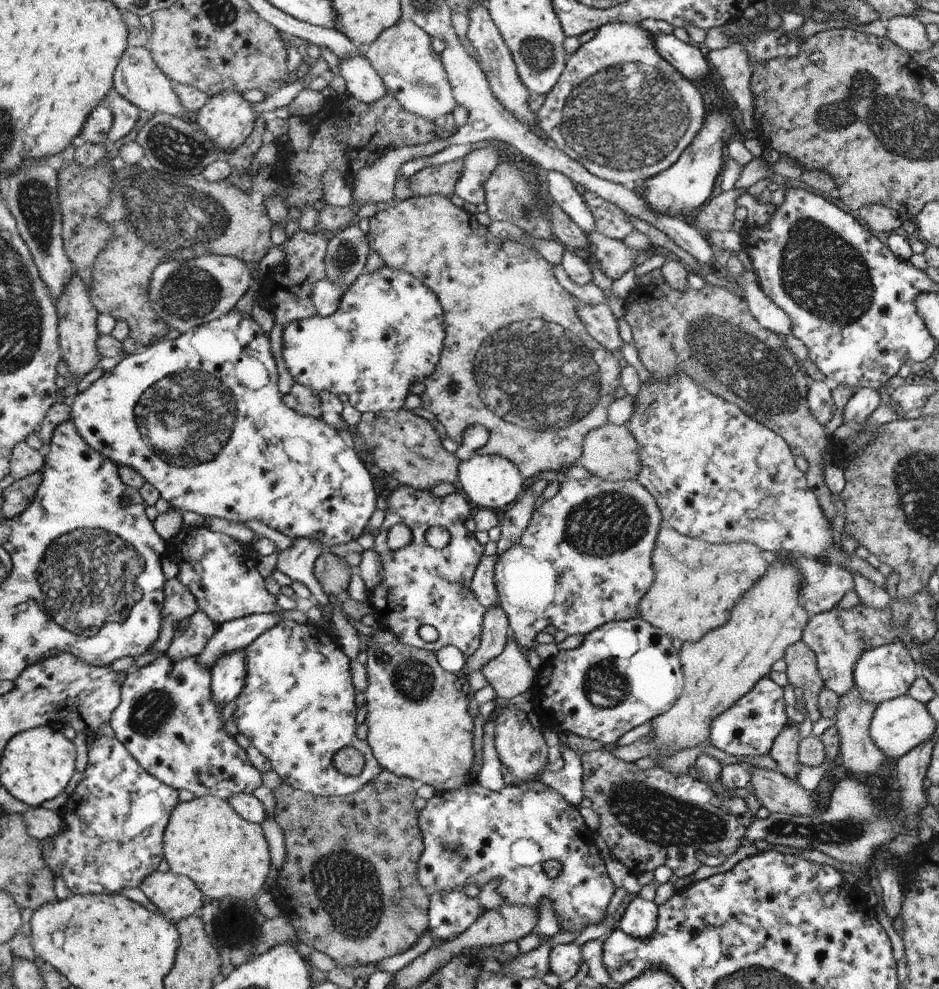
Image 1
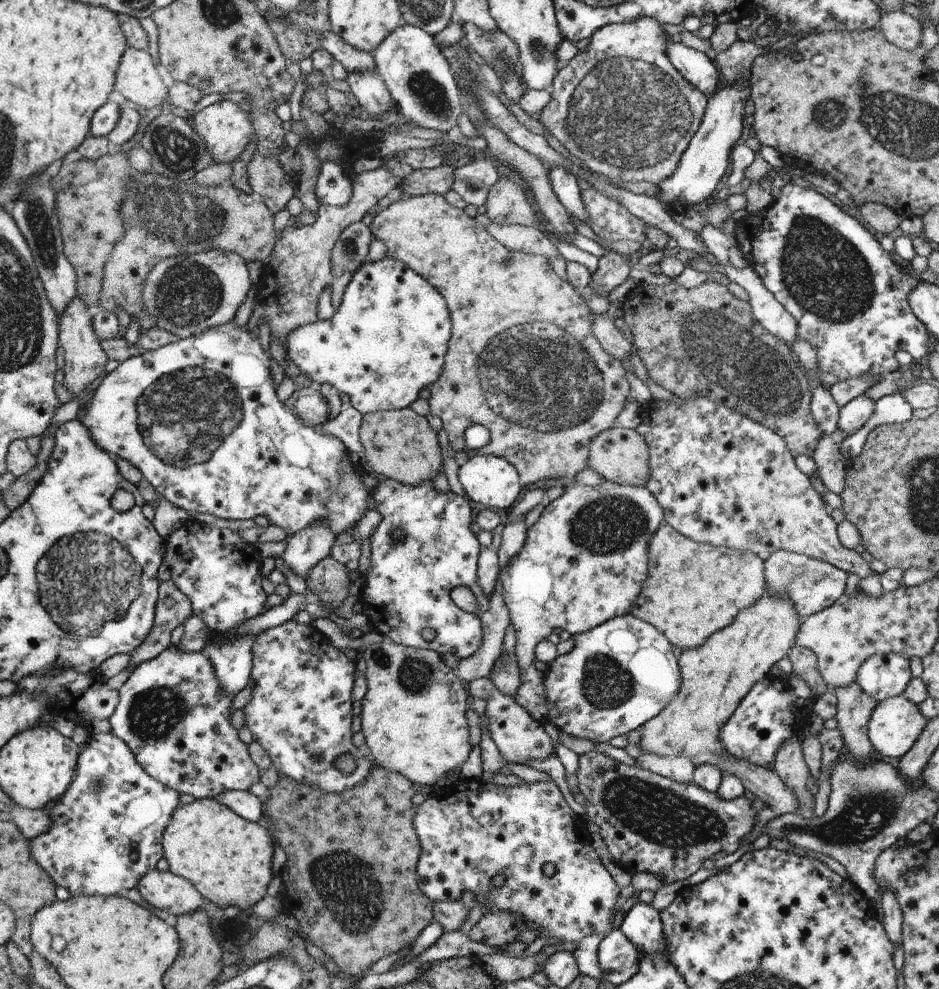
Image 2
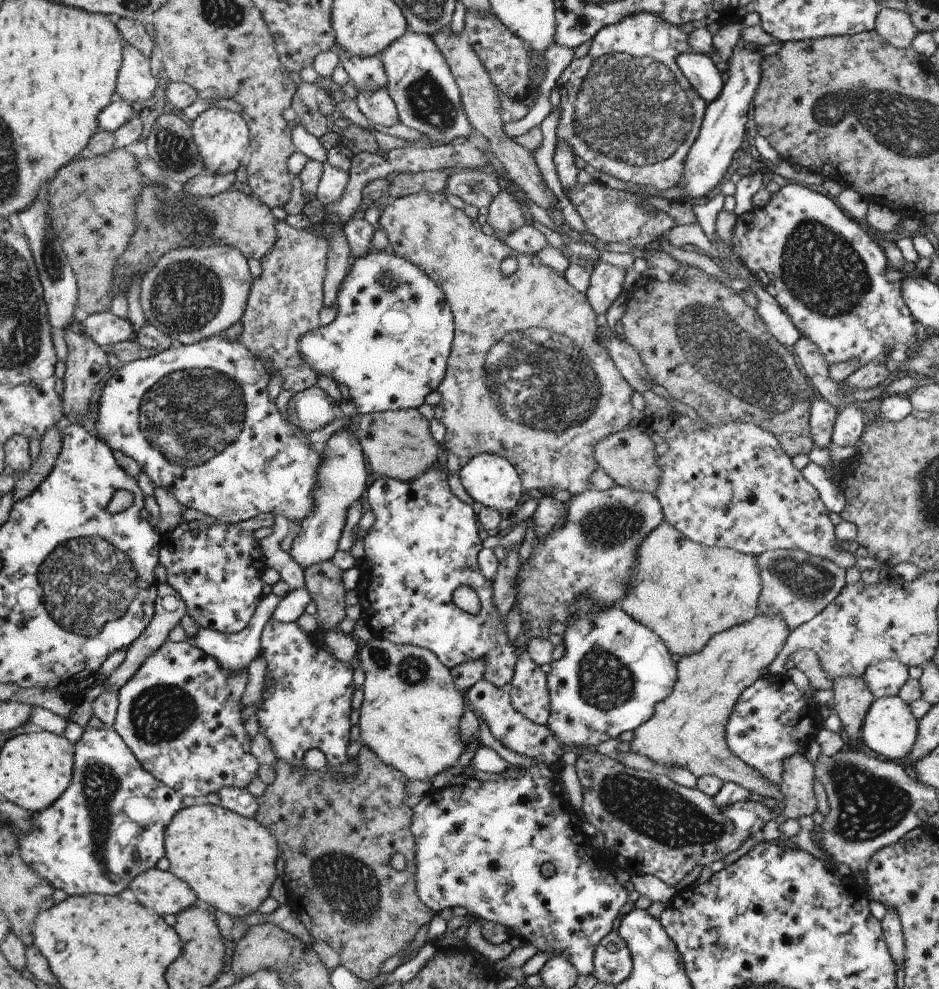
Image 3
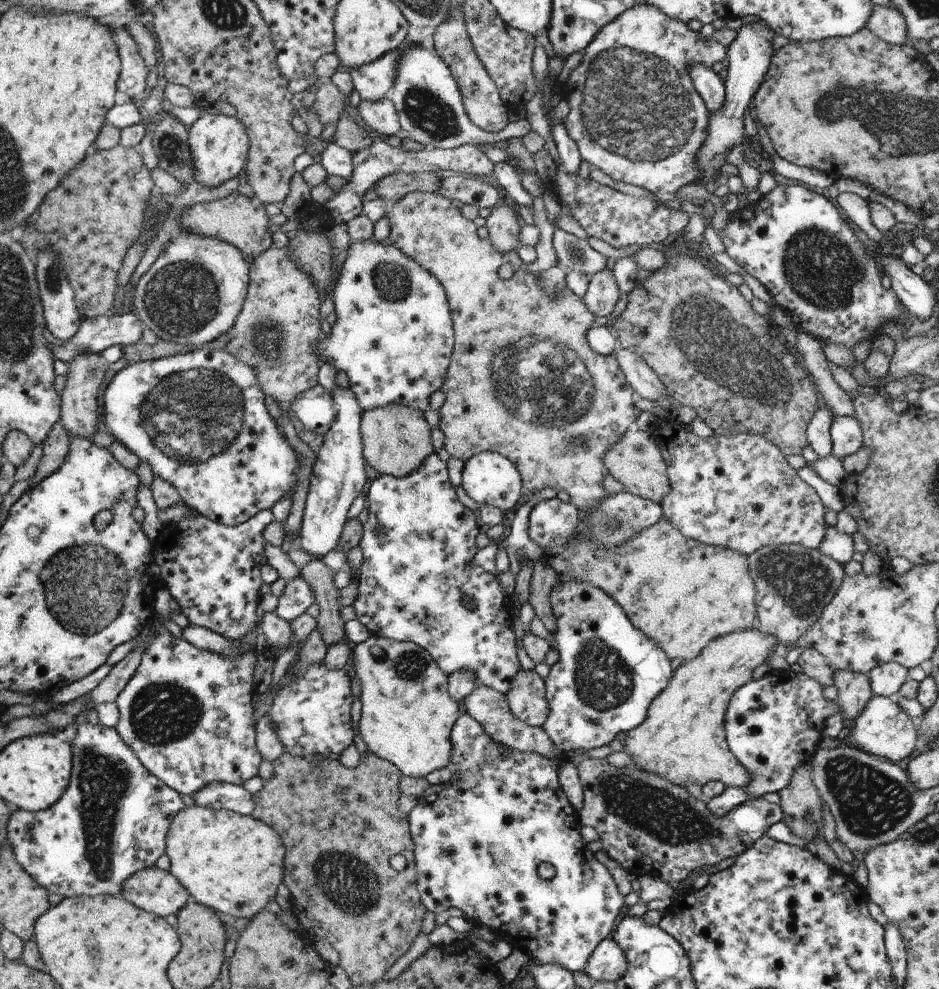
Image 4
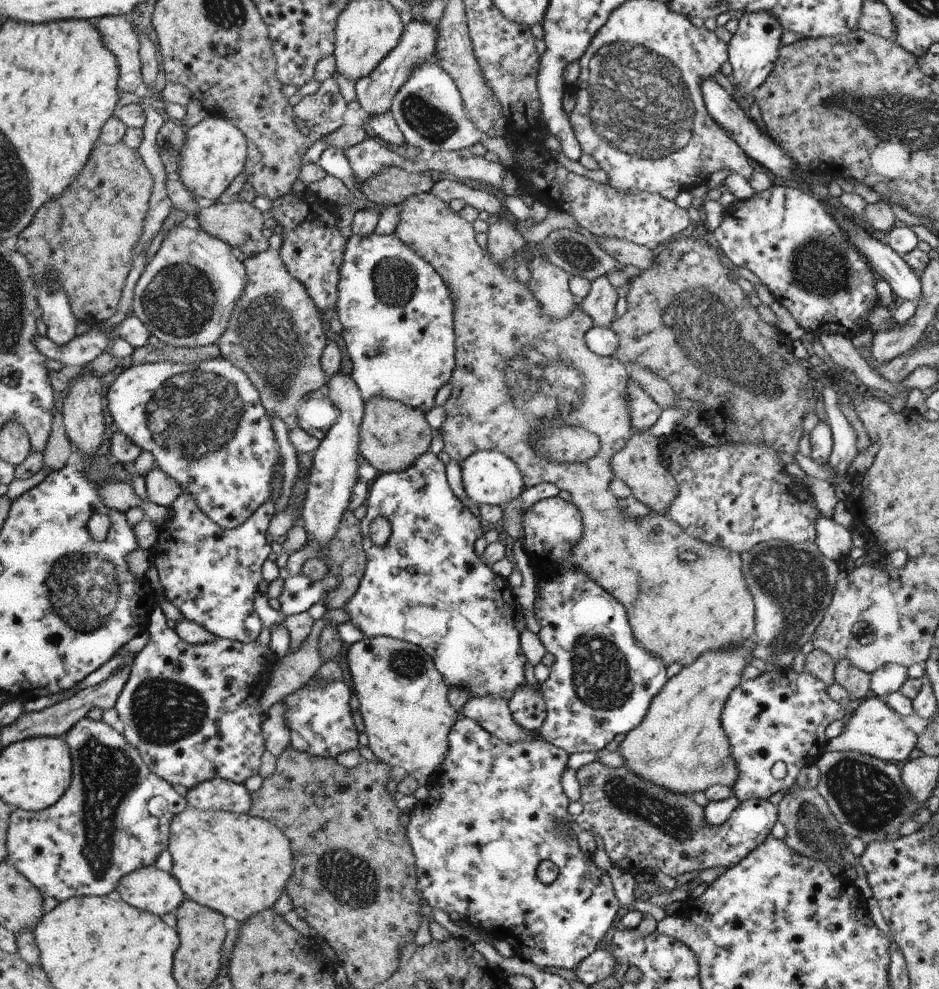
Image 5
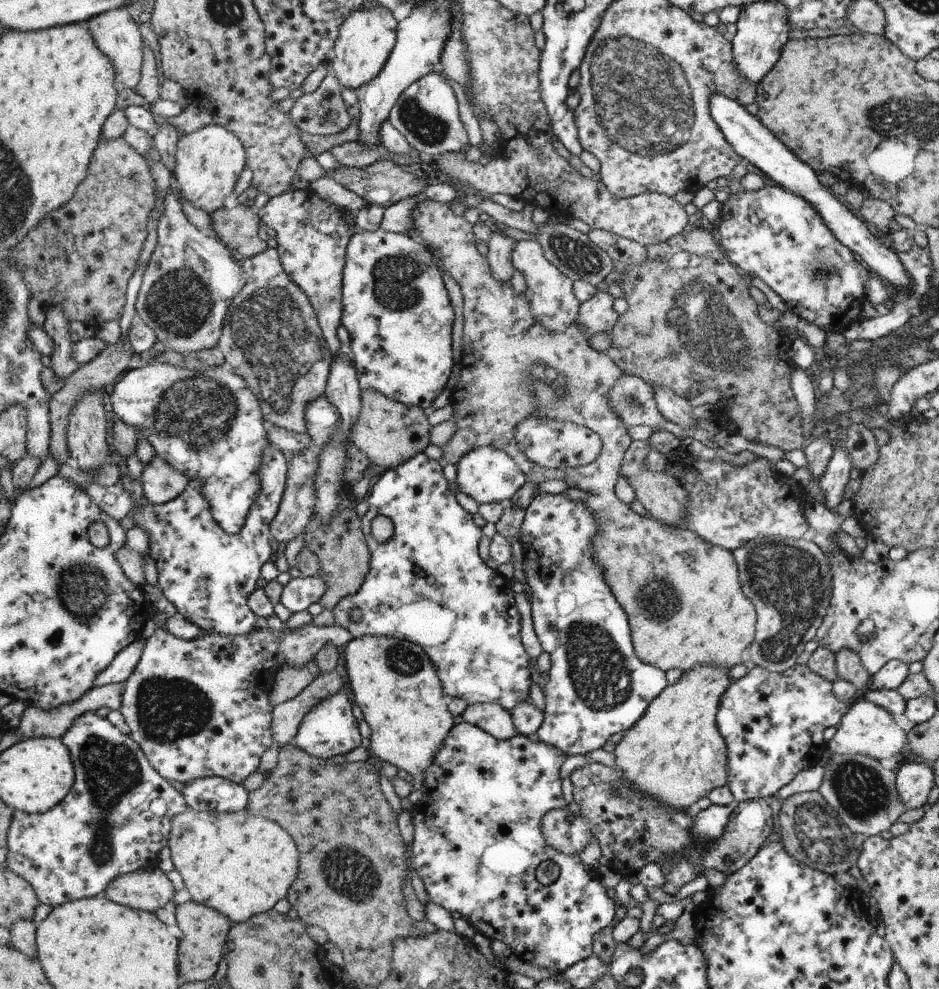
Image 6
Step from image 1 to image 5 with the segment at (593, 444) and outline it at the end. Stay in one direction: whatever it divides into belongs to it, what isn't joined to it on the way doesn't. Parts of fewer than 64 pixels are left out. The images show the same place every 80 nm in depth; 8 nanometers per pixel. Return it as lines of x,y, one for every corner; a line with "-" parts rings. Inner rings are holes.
637,432
629,438
626,446
612,457
611,467
614,476
630,487
634,498
643,501
654,514
667,516
666,510
671,508
671,504
679,496
679,484
676,476
660,460
661,457
660,438

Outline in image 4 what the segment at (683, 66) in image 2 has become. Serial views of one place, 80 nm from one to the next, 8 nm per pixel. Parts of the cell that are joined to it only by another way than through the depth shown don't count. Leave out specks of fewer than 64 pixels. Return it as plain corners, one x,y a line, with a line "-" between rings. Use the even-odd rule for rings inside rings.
692,63
690,68
691,80
699,96
706,102
710,112
716,112
724,106
726,100
725,82
706,63

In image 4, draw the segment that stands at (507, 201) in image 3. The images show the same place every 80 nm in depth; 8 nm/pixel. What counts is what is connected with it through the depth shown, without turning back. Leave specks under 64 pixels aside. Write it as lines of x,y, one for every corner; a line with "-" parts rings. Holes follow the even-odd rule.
503,196
497,206
492,208
490,216
486,218
486,228
488,228
488,239
501,252
510,252
517,250
510,248
514,244
518,244
518,234
520,233
520,224
516,218
516,212
512,210
512,206
508,206
507,197

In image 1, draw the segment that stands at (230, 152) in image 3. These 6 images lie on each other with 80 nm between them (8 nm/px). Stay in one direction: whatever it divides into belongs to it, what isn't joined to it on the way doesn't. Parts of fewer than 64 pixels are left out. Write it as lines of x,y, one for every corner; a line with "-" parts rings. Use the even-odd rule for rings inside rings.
222,91
219,95
210,96
207,103
193,116
192,122
207,137
215,143
217,148
225,154
234,152
244,140
252,134
258,114
252,109
251,103
242,98
241,93

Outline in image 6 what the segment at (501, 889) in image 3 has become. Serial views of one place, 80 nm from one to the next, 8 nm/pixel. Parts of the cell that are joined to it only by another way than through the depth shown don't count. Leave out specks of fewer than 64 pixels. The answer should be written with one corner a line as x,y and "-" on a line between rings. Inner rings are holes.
459,720
456,726
451,728
451,732
448,734
446,740
444,740
440,752
435,756
435,762
425,772
425,779
430,783
436,783
436,790
432,790
428,794
430,798
418,802
411,810
414,826
413,861
411,866
422,879
429,900
443,906
449,912
460,912
462,917
469,922
476,932
483,934
490,942
500,940
500,942
508,944
518,959
530,962
534,966
540,966
540,968
549,968
559,973
564,972
568,967
593,954
592,936
605,926
610,926
612,920
614,920
614,914
616,914
616,904
608,896
608,892
600,884
600,880
590,874
590,882
588,882
588,870
582,866
578,855
568,856
554,850
554,848
548,846
540,830
540,819
546,812
567,806
565,798
562,796
562,779
559,776
560,766
564,764
566,758
567,755
560,752
555,746
546,744
540,740
534,741
534,737
517,734
508,740
498,740
483,729
478,728
477,725
-
544,860
552,860
552,862
556,862
560,867
560,874
557,880
548,886
538,882
535,875
536,868

